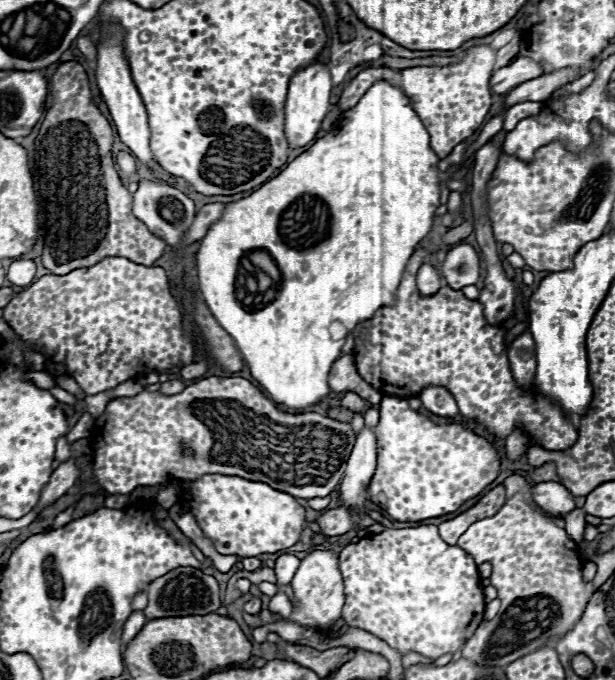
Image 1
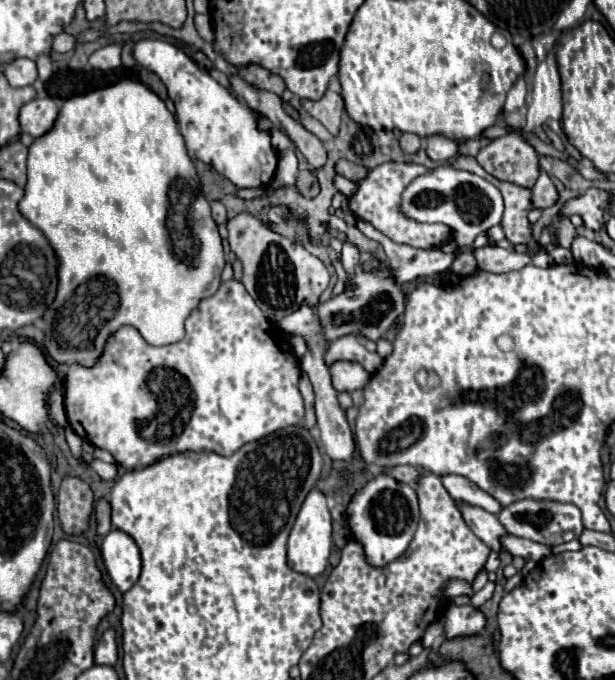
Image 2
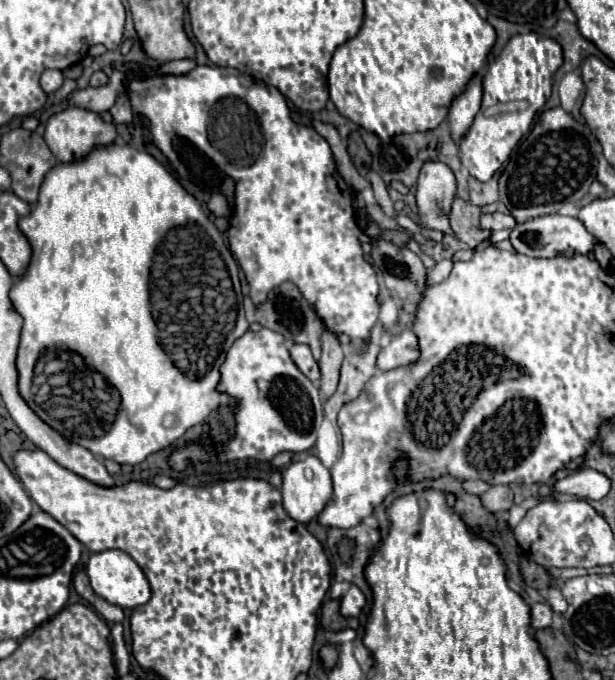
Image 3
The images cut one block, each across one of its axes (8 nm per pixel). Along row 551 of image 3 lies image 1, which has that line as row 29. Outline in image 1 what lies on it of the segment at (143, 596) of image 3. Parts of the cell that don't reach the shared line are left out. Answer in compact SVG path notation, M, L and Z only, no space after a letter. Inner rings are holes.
M118 24L104 26L104 40L98 44L98 66L96 66L96 82L102 94L102 100L106 102L110 116L116 124L116 130L120 134L120 140L132 150L132 154L138 158L142 166L152 168L154 156L150 150L150 128L148 128L148 118L146 118L146 108L142 104L142 98L134 86L130 68L124 58L124 48L122 48L122 36L124 30Z

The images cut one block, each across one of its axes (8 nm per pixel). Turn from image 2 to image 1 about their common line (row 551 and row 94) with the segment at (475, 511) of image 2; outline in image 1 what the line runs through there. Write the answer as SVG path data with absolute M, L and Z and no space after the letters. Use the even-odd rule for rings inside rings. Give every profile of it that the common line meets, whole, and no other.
M514 58L508 66L498 68L490 78L490 88L494 96L510 92L512 88L520 86L542 74L542 66L530 58Z

